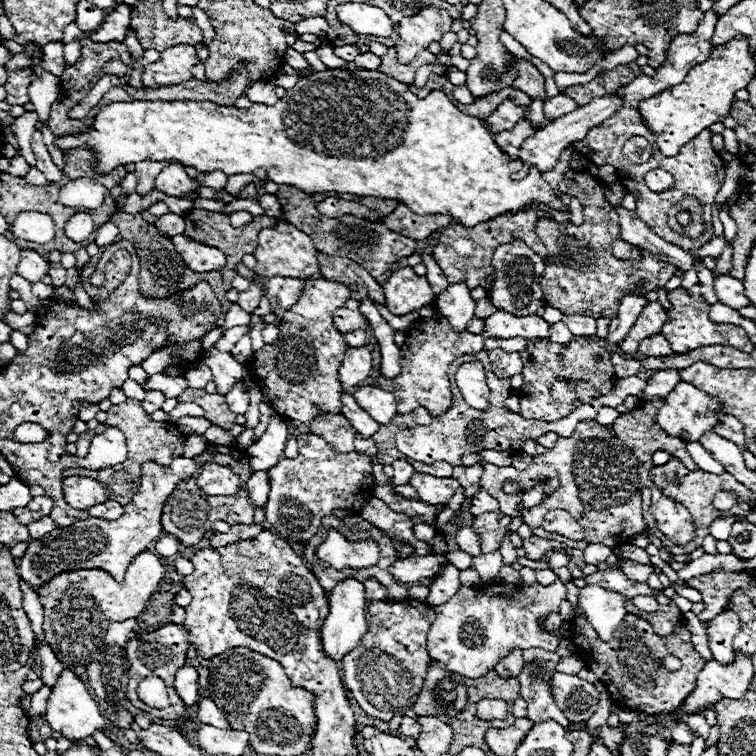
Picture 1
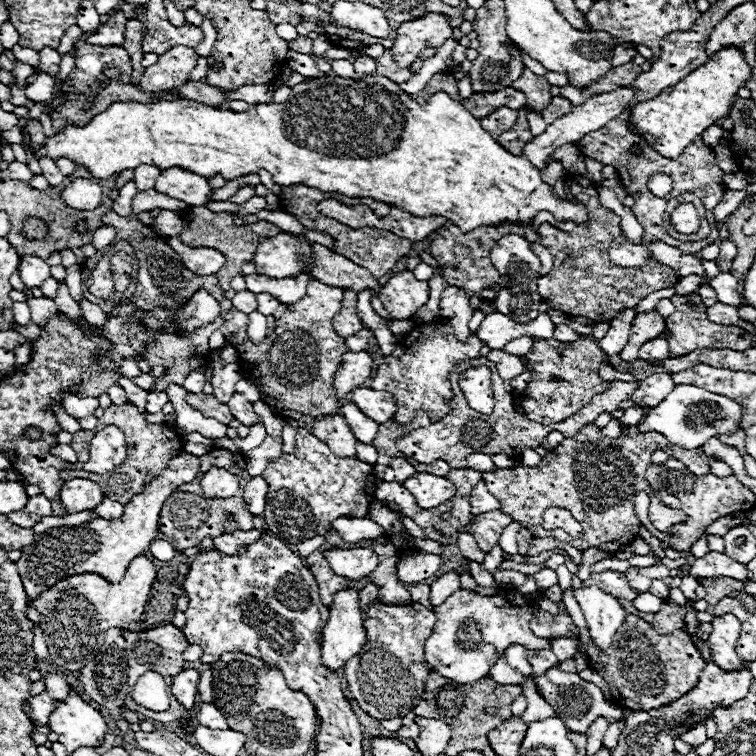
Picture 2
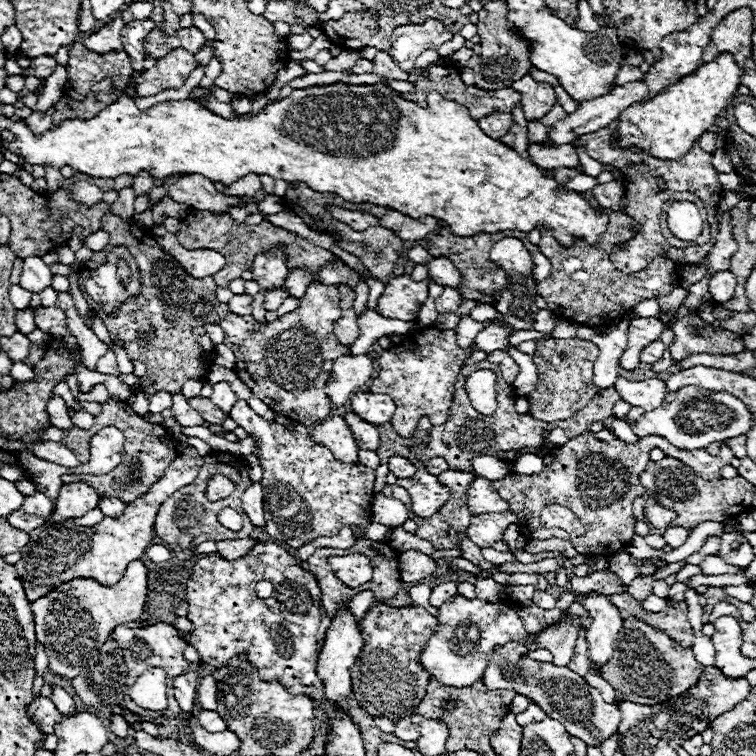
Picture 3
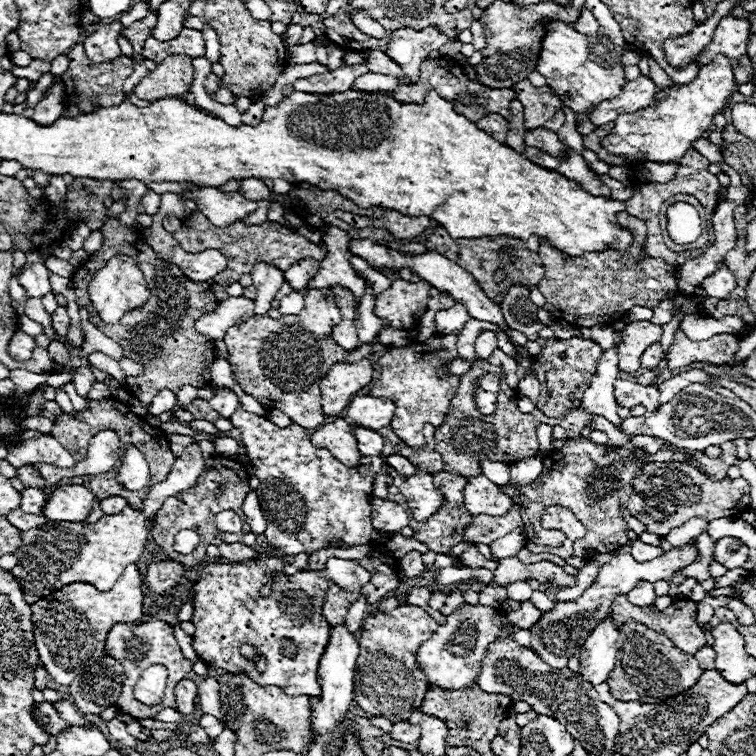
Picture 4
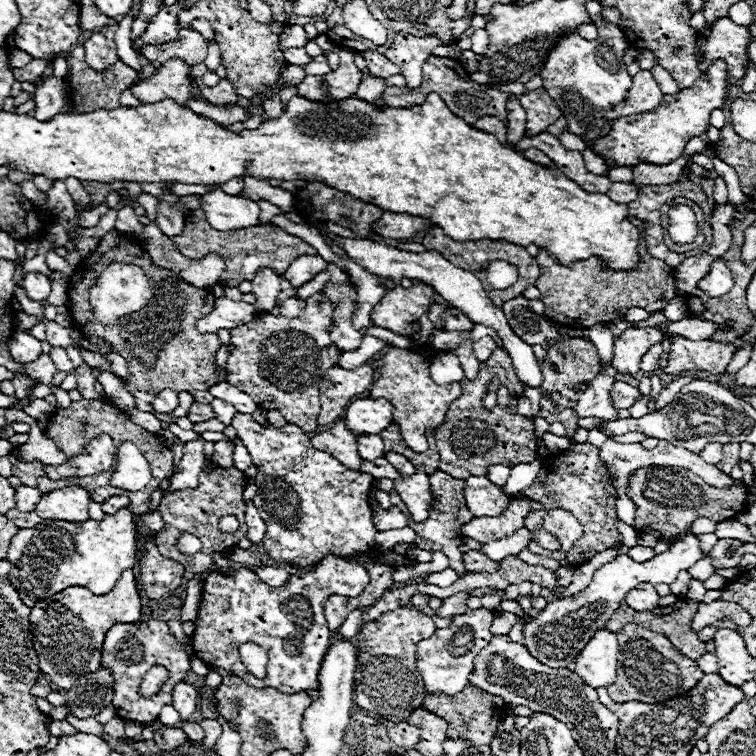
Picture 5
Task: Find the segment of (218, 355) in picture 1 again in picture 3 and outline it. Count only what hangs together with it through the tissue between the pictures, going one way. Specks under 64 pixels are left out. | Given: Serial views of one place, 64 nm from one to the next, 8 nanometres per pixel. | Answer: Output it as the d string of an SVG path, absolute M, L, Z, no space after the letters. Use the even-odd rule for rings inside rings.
M218 382L218 384L214 384L214 392L212 392L212 398L210 398L210 400L214 400L214 404L218 404L218 408L222 408L222 412L230 414L232 406L236 404L238 398L236 398L236 394L232 392L230 384Z

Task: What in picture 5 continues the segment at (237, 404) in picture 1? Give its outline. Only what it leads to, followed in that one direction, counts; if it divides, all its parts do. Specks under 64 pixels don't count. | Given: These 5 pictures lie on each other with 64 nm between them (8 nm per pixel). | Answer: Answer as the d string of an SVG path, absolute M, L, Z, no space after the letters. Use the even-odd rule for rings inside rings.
M236 412L232 426L238 432L238 438L248 448L252 456L252 464L258 468L254 476L254 484L258 486L258 494L254 498L254 506L262 520L266 520L266 538L264 550L270 558L280 560L284 564L296 568L316 566L326 554L354 554L354 550L366 552L374 546L374 534L378 532L372 522L372 506L368 504L368 490L372 486L372 476L364 472L346 470L338 460L322 450L314 450L308 434L304 434L298 426L286 424L284 428L262 428L252 414Z

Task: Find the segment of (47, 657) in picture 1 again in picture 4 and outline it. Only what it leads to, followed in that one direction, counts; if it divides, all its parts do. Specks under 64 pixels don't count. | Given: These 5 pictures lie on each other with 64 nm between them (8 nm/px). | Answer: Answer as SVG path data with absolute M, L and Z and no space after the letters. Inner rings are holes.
M62 700L62 702L58 702L54 708L58 710L58 714L60 714L70 726L84 726L84 728L92 726L92 722L90 722L88 718L84 718L84 716L70 704L70 700Z

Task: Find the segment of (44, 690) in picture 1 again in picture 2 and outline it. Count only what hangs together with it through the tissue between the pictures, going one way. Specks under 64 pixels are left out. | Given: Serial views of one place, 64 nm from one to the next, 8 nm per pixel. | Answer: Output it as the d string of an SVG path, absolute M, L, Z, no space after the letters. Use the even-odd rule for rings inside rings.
M42 692L38 696L32 696L24 704L24 712L30 716L34 724L46 724L50 720L50 714L54 712L54 700L48 696L48 692Z

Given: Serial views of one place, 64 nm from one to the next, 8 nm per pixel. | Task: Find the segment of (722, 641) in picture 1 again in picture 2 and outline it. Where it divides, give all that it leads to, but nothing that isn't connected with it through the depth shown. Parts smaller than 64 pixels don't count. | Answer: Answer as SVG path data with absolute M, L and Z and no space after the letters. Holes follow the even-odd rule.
M724 614L712 620L712 628L714 628L710 634L712 662L726 672L734 672L746 666L746 662L736 654L736 642L740 636L740 620L732 614Z

